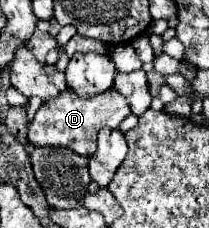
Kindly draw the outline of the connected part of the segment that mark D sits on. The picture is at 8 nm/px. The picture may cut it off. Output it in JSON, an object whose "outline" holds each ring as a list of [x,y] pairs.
{"outline":[[[70,89],[60,93],[52,105],[42,105],[34,117],[34,121],[28,127],[28,141],[32,145],[52,145],[52,147],[68,147],[76,151],[78,155],[90,157],[96,153],[96,137],[98,131],[108,127],[108,129],[118,129],[118,125],[130,115],[132,111],[128,109],[128,101],[116,93],[116,89],[108,89],[104,95],[96,95],[92,99],[82,99],[76,97]]]}

